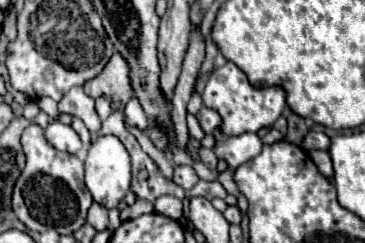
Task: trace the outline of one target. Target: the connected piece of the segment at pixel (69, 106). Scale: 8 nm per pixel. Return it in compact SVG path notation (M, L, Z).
M82 86L70 88L70 90L62 96L62 100L58 102L58 110L60 110L60 112L68 112L68 114L80 118L80 120L86 124L86 128L90 130L92 136L96 136L96 134L100 132L100 124L102 124L102 122L100 122L96 110L94 110L94 100L84 94Z

